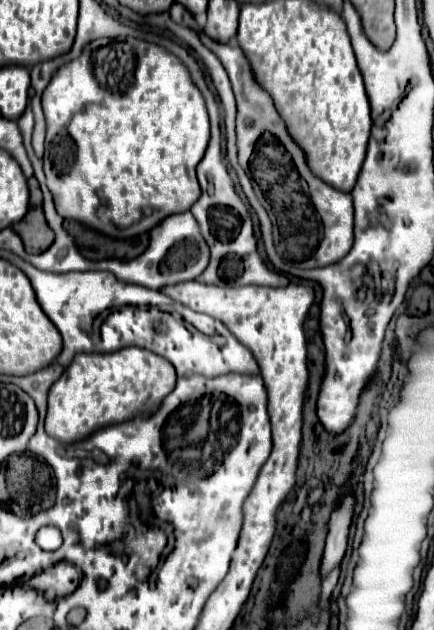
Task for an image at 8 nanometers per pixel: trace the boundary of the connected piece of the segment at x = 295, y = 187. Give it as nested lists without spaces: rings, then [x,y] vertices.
[[[196,28],[196,30],[200,34],[200,40],[208,48],[212,48],[212,52],[216,52],[216,56],[220,56],[220,62],[224,64],[224,68],[232,80],[232,88],[234,88],[234,96],[236,96],[236,104],[238,104],[238,118],[236,118],[238,162],[252,176],[252,180],[256,180],[260,184],[264,196],[272,204],[274,244],[276,244],[278,252],[282,254],[282,258],[286,262],[300,266],[300,268],[318,268],[318,266],[328,266],[328,264],[340,262],[354,244],[354,202],[352,202],[350,192],[342,192],[342,190],[326,184],[310,170],[306,152],[290,136],[288,126],[282,120],[282,116],[278,114],[272,96],[256,80],[254,70],[244,54],[244,50],[236,42],[222,44],[218,40],[212,40],[208,34],[204,34],[202,28]]]

